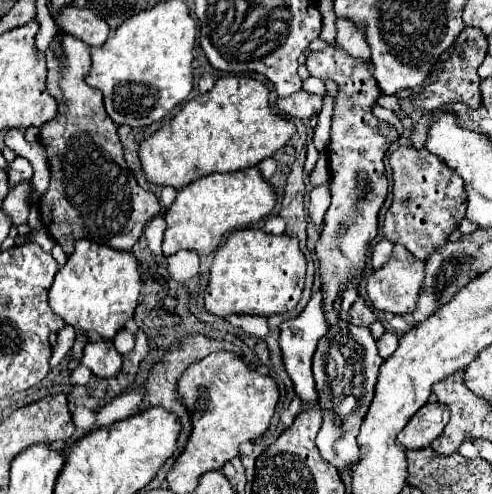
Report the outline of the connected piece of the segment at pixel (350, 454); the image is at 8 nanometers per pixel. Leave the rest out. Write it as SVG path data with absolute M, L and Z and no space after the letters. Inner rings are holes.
M336 297L334 301L334 313L338 321L320 339L320 345L316 349L316 357L312 363L316 389L320 395L320 411L322 411L322 429L316 437L316 445L320 449L320 455L330 465L334 465L336 469L352 471L352 467L360 461L360 453L358 453L360 449L358 449L356 437L366 417L366 411L372 403L378 367L382 365L382 359L378 355L376 341L370 329L360 329L342 321L340 301L342 297Z

